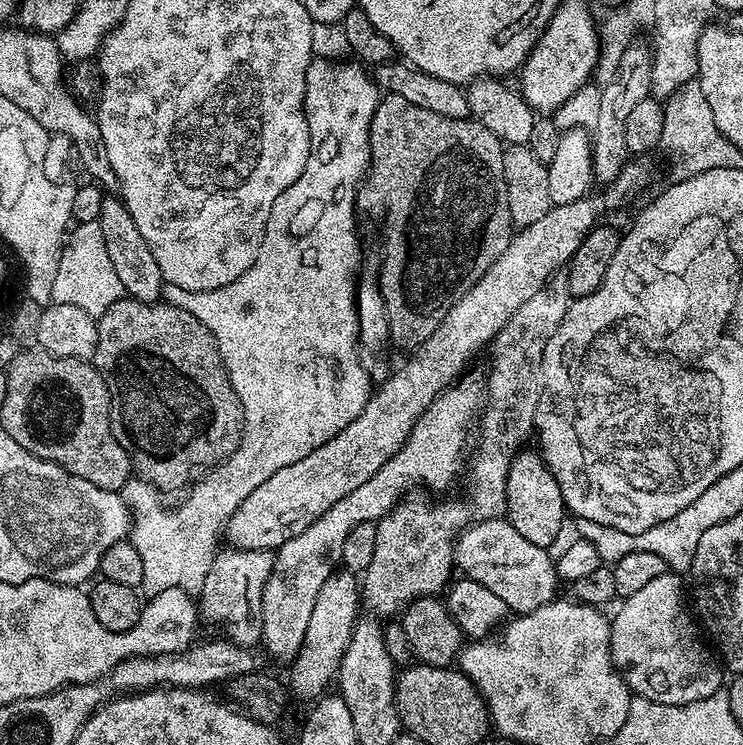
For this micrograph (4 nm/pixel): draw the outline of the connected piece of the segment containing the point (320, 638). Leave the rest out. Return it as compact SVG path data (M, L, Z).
M347 569L332 572L326 580L318 599L314 604L314 611L310 614L310 626L306 626L304 645L296 659L291 661L292 684L291 691L300 696L316 698L325 691L328 683L337 679L340 663L352 641L352 631L356 629L360 614L358 608L362 606L362 590L357 575Z

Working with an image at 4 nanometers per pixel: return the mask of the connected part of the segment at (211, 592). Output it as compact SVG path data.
M231 546L217 551L216 559L210 566L210 574L206 574L206 582L198 593L198 608L208 620L216 624L228 624L227 635L231 643L256 646L261 643L262 630L262 598L266 590L266 582L270 578L270 570L274 559L271 551L242 550Z

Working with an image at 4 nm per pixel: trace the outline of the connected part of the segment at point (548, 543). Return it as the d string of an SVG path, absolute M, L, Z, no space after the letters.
M521 451L516 461L512 463L512 469L508 475L508 511L506 519L508 523L526 538L526 542L534 542L534 546L551 549L552 543L560 536L564 528L564 516L566 509L562 490L554 478L554 474L548 468L543 455L539 451Z

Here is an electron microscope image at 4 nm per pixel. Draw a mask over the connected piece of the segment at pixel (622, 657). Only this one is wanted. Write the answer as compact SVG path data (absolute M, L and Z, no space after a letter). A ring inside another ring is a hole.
M665 570L638 594L627 597L610 620L612 662L629 689L637 697L670 706L698 702L722 688L721 661L706 643L693 613L684 609L684 584L680 580L677 573Z

